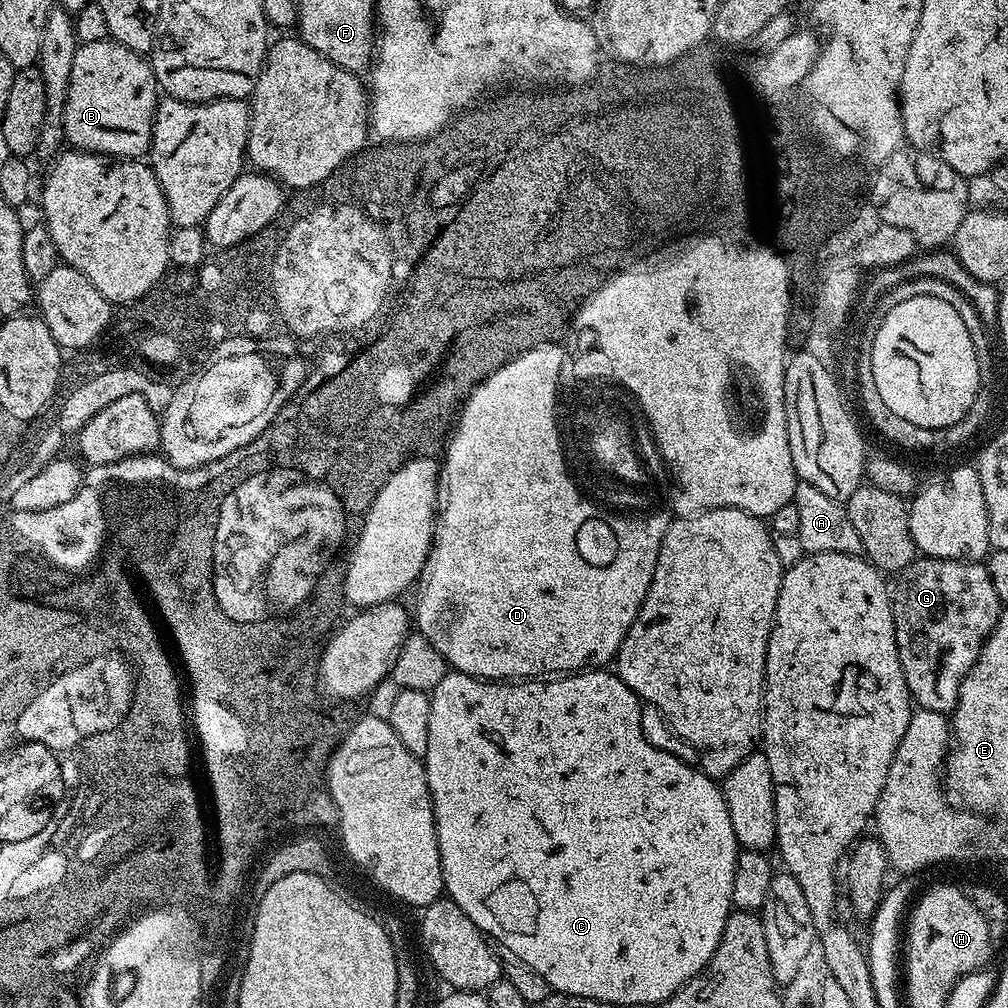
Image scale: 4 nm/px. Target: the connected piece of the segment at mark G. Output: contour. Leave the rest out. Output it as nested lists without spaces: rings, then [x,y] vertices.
[[[924,556],[895,577],[891,593],[894,634],[902,674],[917,709],[951,713],[962,682],[1002,611],[988,565],[974,560],[943,560]]]

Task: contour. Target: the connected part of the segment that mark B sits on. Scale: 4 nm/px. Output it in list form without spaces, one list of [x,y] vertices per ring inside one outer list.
[[[114,39],[103,40],[102,42],[90,42],[80,44],[74,54],[74,70],[70,70],[70,90],[64,107],[64,138],[73,149],[82,152],[95,152],[96,155],[105,158],[140,158],[151,149],[152,146],[152,123],[156,117],[156,105],[158,103],[158,85],[156,75],[152,72],[152,65],[141,53],[122,46]]]

